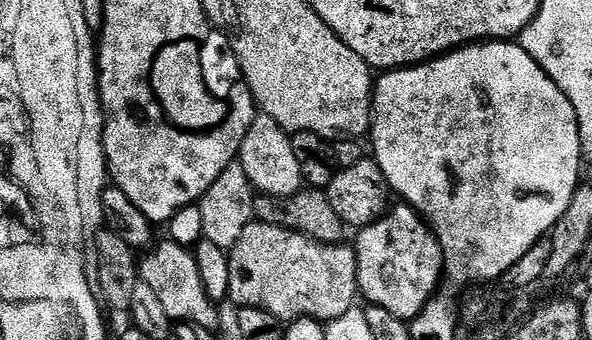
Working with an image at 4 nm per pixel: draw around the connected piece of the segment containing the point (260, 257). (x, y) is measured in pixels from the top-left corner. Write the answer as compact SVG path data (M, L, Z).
M249 222L230 250L228 300L240 308L261 308L282 322L342 318L358 300L356 250L347 243L320 244L291 228Z

